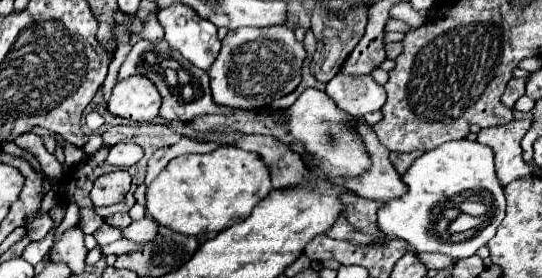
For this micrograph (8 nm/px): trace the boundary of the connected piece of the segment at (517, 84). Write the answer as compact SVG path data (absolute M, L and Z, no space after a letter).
M516 77L510 79L508 87L506 87L504 95L502 95L502 103L506 107L514 107L514 103L524 95L524 85L526 85L526 79L516 79Z

